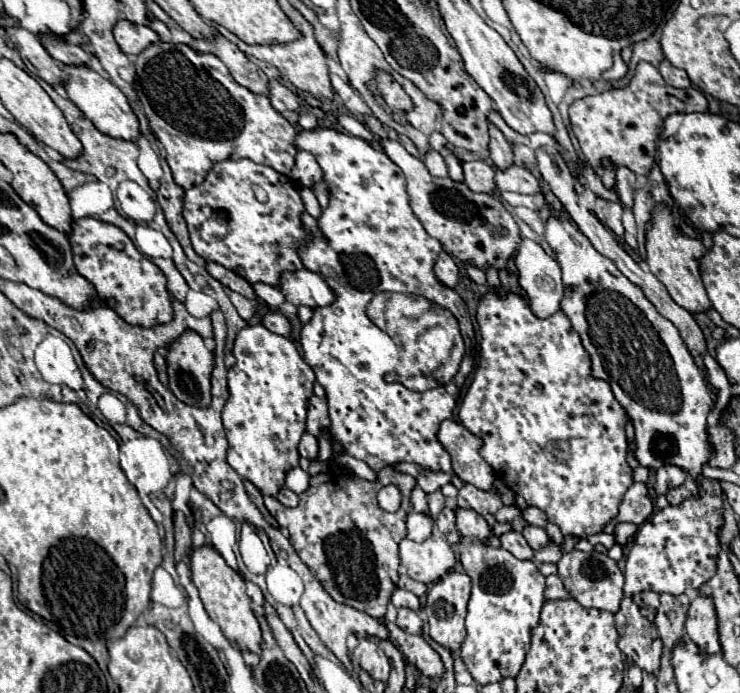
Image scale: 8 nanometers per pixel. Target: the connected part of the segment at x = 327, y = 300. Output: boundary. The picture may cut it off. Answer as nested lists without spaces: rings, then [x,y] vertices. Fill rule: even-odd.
[[[297,270],[297,272],[283,272],[281,280],[281,292],[285,298],[295,306],[329,306],[335,300],[335,294],[331,288],[327,288],[327,282],[317,272]]]

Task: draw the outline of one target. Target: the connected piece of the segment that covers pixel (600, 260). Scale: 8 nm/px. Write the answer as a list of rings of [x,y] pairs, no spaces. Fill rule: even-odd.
[[[549,218],[545,228],[545,242],[553,248],[557,262],[563,270],[565,296],[561,300],[561,312],[569,318],[575,332],[581,336],[583,348],[591,358],[591,374],[597,380],[611,384],[611,390],[619,404],[627,410],[635,426],[635,458],[649,470],[659,470],[663,464],[675,464],[683,468],[693,482],[701,484],[701,468],[711,460],[711,444],[707,440],[707,414],[713,408],[713,398],[703,380],[701,370],[693,362],[677,328],[663,318],[657,308],[643,296],[643,290],[631,284],[617,268],[613,260],[599,254],[593,244],[579,232],[571,220]]]

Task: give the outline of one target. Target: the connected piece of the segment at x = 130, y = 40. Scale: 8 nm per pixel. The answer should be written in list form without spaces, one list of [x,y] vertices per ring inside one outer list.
[[[119,20],[119,24],[113,28],[113,34],[125,54],[139,54],[149,44],[159,40],[155,30],[145,24],[131,24],[131,20]]]

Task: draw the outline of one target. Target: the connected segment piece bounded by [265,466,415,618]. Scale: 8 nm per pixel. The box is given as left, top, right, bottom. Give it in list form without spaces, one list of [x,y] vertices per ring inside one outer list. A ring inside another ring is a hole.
[[[387,466],[379,472],[377,482],[367,482],[351,472],[317,474],[311,478],[307,492],[299,496],[297,508],[285,508],[277,498],[265,496],[269,514],[291,530],[291,542],[299,558],[315,572],[323,588],[335,602],[353,606],[375,618],[385,618],[399,568],[397,544],[405,538],[405,516],[411,508],[409,494],[415,478]],[[383,486],[397,486],[403,500],[397,512],[385,512],[377,504],[377,492]]]

